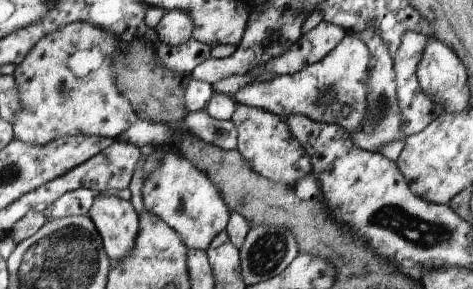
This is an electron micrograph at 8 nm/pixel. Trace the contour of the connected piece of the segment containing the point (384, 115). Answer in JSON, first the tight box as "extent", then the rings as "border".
{"extent":[349,26,408,152],"border":[[[369,26],[363,32],[358,33],[358,37],[363,39],[369,50],[368,95],[362,121],[354,131],[349,132],[349,138],[358,148],[369,152],[380,152],[385,145],[408,137],[402,127],[402,114],[398,105],[393,57],[373,26]]]}

